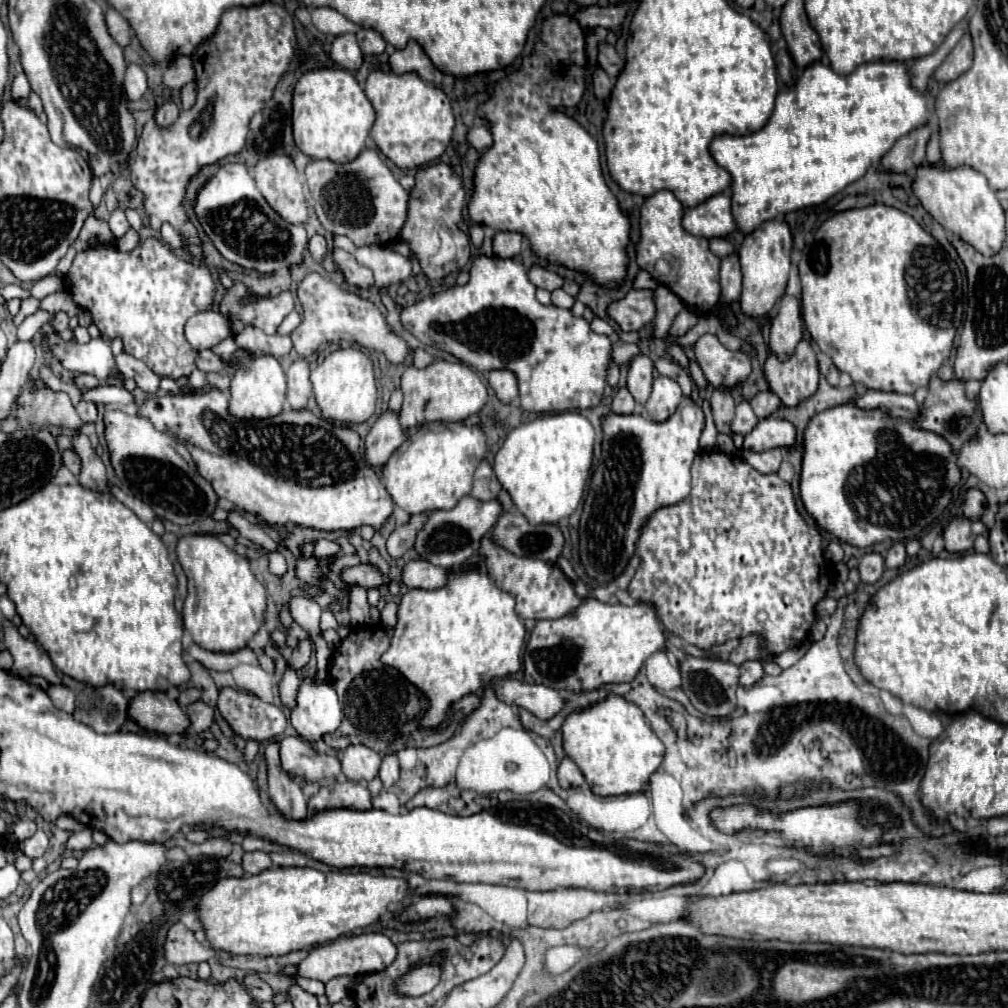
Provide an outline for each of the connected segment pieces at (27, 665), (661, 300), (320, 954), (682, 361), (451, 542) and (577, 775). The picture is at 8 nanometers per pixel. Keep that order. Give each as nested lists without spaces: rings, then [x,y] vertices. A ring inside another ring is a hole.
[[[4,620],[4,644],[14,658],[14,666],[10,672],[14,672],[16,676],[22,676],[22,678],[36,674],[36,676],[42,676],[44,680],[48,680],[50,684],[62,684],[48,654],[36,642],[22,638],[18,634],[18,630],[12,628],[12,624],[6,620]]]
[[[658,286],[654,290],[653,298],[656,305],[656,316],[652,320],[654,338],[664,338],[668,334],[668,330],[670,330],[670,324],[672,324],[674,316],[684,309],[684,304],[680,302],[678,296],[674,296],[664,286]]]
[[[358,934],[358,936],[346,936],[346,938],[340,938],[336,942],[316,946],[298,964],[298,972],[304,978],[320,980],[326,984],[338,976],[358,976],[358,974],[378,972],[378,970],[390,966],[394,958],[396,958],[396,946],[384,934]]]
[[[670,344],[670,346],[666,348],[666,352],[668,352],[668,354],[670,354],[670,358],[672,358],[674,362],[678,362],[682,368],[688,368],[688,358],[686,358],[686,354],[682,352],[682,348],[680,348],[680,346]]]
[[[464,496],[452,510],[436,510],[430,514],[426,526],[420,530],[416,538],[414,548],[420,554],[420,558],[432,562],[438,568],[462,566],[466,560],[470,560],[470,556],[478,554],[482,536],[494,528],[500,514],[502,514],[502,504],[496,498],[480,502],[472,496]]]
[[[564,758],[558,766],[558,782],[562,788],[578,788],[578,786],[584,786],[586,780],[584,780],[584,774],[580,772],[580,768],[570,760],[570,758]]]

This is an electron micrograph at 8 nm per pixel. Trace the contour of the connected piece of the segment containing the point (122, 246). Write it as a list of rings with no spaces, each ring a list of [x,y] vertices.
[[[130,228],[122,238],[116,240],[116,248],[118,250],[134,250],[138,246],[138,242],[140,242],[140,234],[134,228]]]

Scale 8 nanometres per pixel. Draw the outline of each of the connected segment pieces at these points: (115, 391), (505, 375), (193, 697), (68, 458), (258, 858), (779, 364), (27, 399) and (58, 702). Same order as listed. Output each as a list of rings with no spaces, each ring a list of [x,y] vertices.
[[[100,386],[94,390],[82,392],[84,400],[102,402],[102,404],[114,404],[114,406],[126,406],[132,404],[132,394],[124,386]]]
[[[510,370],[488,372],[488,382],[502,402],[512,402],[518,396],[518,378]]]
[[[188,688],[181,692],[178,702],[182,707],[186,707],[187,705],[199,700],[201,697],[201,690],[197,688]]]
[[[64,450],[62,452],[62,462],[68,466],[68,470],[72,472],[72,474],[80,474],[80,458],[72,452],[72,450]]]
[[[246,852],[242,860],[242,868],[246,874],[260,874],[268,868],[272,868],[272,860],[268,852]]]
[[[800,340],[794,354],[786,360],[768,352],[764,376],[770,390],[782,400],[784,406],[798,406],[814,396],[820,382],[820,370],[812,342]]]
[[[32,380],[40,390],[24,390],[18,398],[16,414],[22,424],[50,424],[56,428],[78,430],[84,422],[78,418],[72,402],[66,398],[66,392],[50,390],[42,380]]]
[[[50,686],[48,688],[48,696],[52,700],[52,704],[68,714],[74,712],[74,692],[66,686]]]

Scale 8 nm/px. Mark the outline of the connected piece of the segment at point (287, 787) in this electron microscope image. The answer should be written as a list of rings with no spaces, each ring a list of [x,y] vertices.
[[[268,742],[266,764],[268,764],[268,794],[278,812],[282,812],[286,818],[308,818],[306,798],[300,786],[280,764],[278,742]]]

